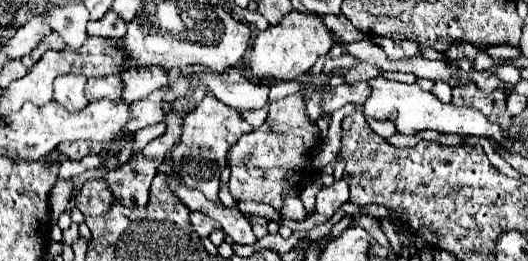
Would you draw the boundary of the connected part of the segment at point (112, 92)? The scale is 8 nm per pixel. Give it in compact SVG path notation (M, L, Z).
M110 75L110 77L100 77L100 79L88 79L86 97L88 97L88 101L98 101L98 99L104 99L104 97L122 101L120 75Z

